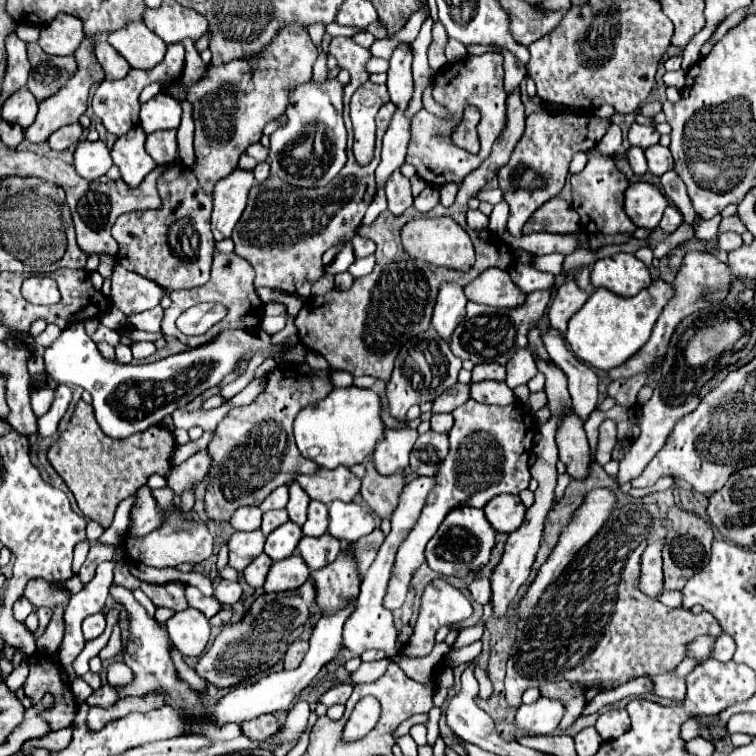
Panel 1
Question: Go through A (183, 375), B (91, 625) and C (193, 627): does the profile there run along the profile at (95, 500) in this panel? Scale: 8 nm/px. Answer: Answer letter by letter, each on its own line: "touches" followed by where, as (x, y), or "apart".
A: touches (112, 436)
B: apart
C: apart

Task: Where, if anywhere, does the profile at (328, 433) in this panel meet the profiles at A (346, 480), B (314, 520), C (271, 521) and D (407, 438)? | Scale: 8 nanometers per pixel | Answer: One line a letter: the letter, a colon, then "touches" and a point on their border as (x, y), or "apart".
A: touches (335, 467)
B: apart
C: apart
D: touches (377, 443)

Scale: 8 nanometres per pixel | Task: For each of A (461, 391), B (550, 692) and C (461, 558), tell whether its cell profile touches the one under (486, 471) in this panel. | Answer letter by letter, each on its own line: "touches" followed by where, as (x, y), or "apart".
A: touches (461, 405)
B: apart
C: touches (443, 519)

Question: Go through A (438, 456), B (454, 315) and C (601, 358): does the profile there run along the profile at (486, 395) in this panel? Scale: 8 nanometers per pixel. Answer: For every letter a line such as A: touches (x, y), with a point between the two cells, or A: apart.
A: apart
B: apart
C: apart

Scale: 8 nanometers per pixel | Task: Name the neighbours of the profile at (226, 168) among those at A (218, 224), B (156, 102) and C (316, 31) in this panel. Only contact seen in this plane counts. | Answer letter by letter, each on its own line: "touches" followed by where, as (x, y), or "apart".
A: touches (221, 179)
B: touches (170, 94)
C: touches (310, 38)

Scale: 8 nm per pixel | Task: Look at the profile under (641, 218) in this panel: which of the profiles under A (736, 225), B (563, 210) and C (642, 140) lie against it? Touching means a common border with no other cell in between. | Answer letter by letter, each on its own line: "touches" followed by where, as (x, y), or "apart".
A: apart
B: apart
C: apart

